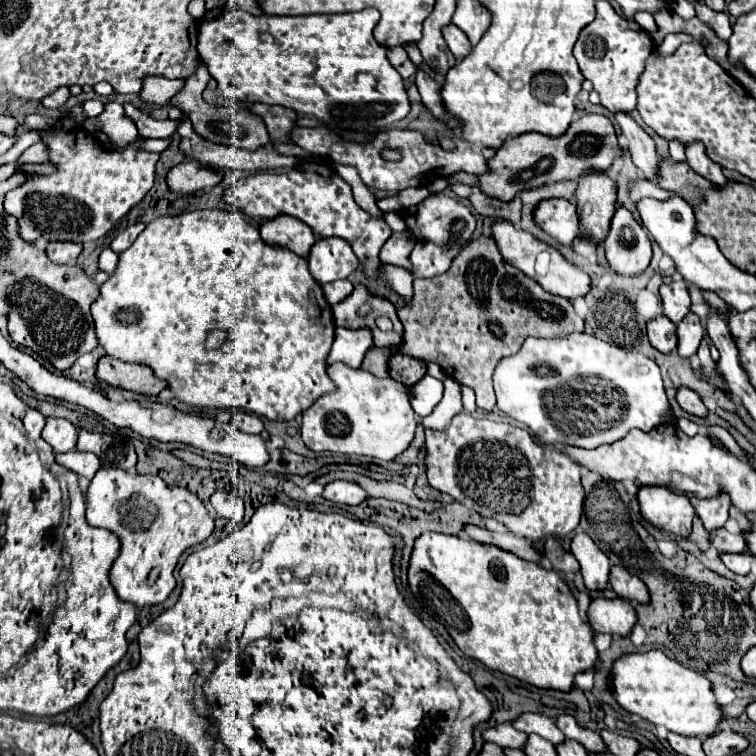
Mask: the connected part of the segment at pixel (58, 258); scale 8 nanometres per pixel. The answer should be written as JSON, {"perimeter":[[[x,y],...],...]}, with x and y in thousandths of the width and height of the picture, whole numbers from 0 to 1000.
{"perimeter":[[[70,319],[70,321],[62,321],[62,337],[67,345],[73,348],[97,348],[110,332],[110,324],[107,321],[83,321],[83,319]]]}

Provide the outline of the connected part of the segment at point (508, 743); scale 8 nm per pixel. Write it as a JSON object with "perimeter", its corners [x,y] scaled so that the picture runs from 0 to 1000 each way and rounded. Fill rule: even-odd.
{"perimeter":[[[665,956],[665,959],[657,959],[652,964],[642,964],[639,967],[639,975],[642,980],[647,983],[657,983],[663,988],[681,988],[681,991],[692,991],[694,983],[697,983],[697,972],[694,970],[687,970],[684,964],[679,964],[679,959],[673,956]]]}

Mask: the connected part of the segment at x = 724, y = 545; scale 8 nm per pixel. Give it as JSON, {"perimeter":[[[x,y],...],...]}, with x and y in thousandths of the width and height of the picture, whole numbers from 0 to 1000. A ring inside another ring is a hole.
{"perimeter":[[[951,700],[943,710],[943,724],[948,724],[948,729],[954,731],[988,731],[988,718],[983,713],[983,708],[967,708],[959,700]]]}

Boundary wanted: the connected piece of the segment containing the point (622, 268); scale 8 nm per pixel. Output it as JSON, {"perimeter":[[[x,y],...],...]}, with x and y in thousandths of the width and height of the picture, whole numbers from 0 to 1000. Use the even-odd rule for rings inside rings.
{"perimeter":[[[819,274],[808,290],[808,308],[798,321],[803,345],[821,364],[845,364],[861,345],[861,319],[837,282]]]}

